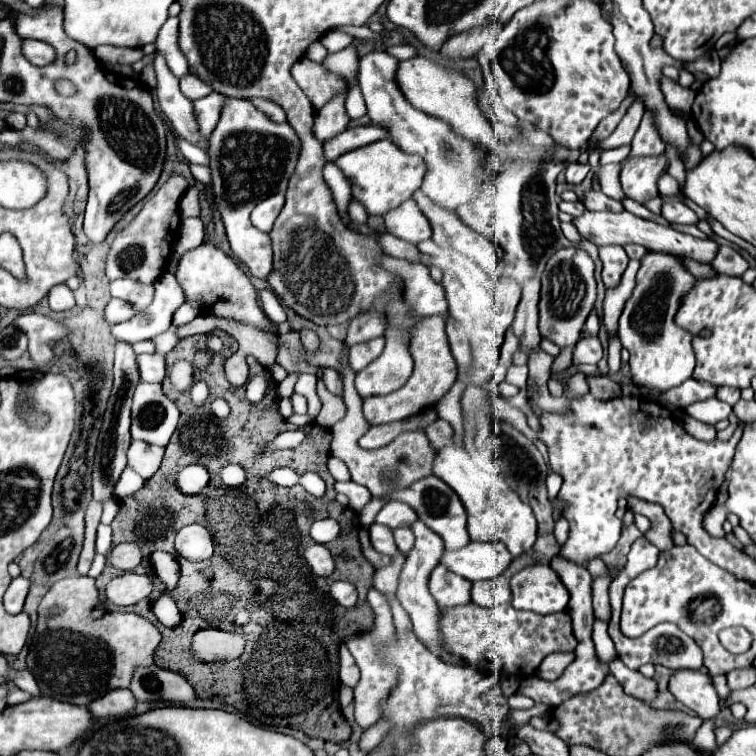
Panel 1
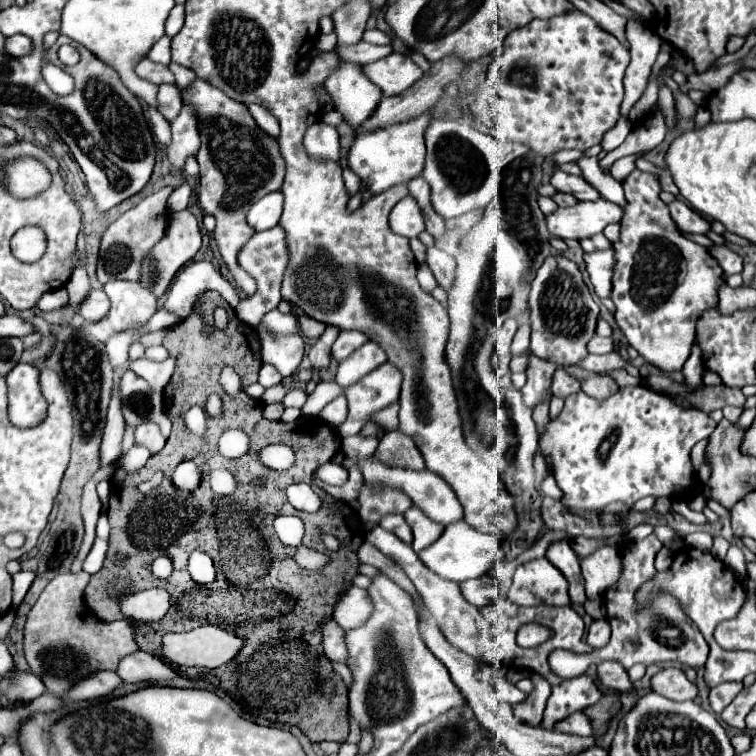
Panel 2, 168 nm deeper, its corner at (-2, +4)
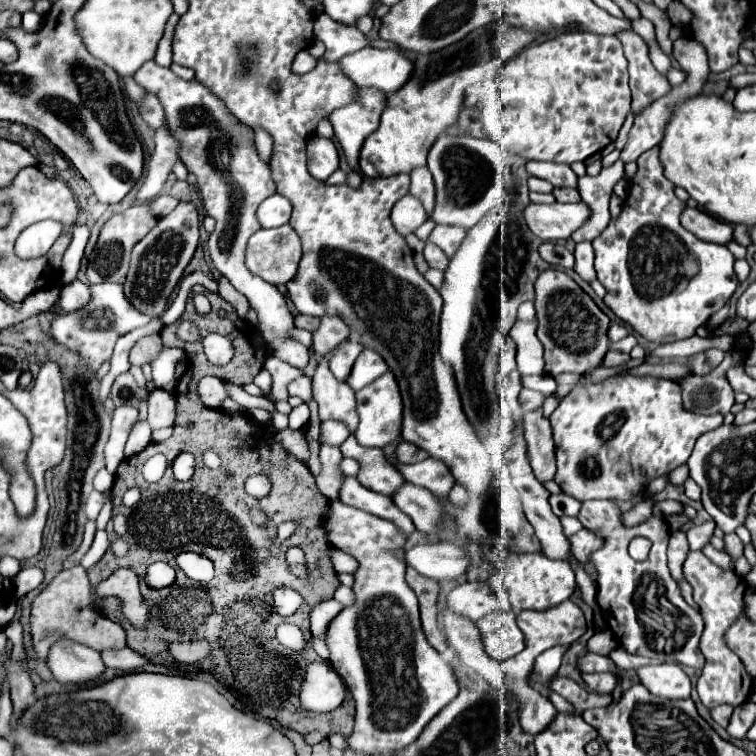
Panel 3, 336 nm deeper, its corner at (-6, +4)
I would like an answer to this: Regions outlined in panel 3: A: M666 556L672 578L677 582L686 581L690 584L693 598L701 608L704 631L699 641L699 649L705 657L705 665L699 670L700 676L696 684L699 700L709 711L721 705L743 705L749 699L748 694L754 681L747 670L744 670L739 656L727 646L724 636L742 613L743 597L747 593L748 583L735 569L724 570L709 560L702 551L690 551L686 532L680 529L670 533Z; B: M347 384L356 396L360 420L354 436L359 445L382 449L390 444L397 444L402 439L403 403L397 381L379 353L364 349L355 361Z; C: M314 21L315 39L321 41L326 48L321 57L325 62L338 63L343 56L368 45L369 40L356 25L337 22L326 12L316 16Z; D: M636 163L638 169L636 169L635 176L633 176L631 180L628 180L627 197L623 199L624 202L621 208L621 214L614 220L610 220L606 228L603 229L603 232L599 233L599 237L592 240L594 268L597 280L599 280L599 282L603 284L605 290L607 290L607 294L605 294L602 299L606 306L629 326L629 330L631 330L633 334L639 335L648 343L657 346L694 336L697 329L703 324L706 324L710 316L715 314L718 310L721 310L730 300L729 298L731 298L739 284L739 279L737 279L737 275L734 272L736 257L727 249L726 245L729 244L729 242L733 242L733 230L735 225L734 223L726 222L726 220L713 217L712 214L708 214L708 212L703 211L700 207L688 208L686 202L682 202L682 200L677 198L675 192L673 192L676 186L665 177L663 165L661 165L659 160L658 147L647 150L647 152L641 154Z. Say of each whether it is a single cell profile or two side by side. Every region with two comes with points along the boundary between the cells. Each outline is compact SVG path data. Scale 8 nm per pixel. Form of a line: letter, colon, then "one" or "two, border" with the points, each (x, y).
A: two, border (690, 551), (684, 557), (682, 564), (682, 573), (685, 580)
B: two, border (387, 371), (370, 382), (354, 391)
C: one
D: two, border (687, 208), (679, 217), (681, 223), (687, 229), (701, 239), (725, 245)

